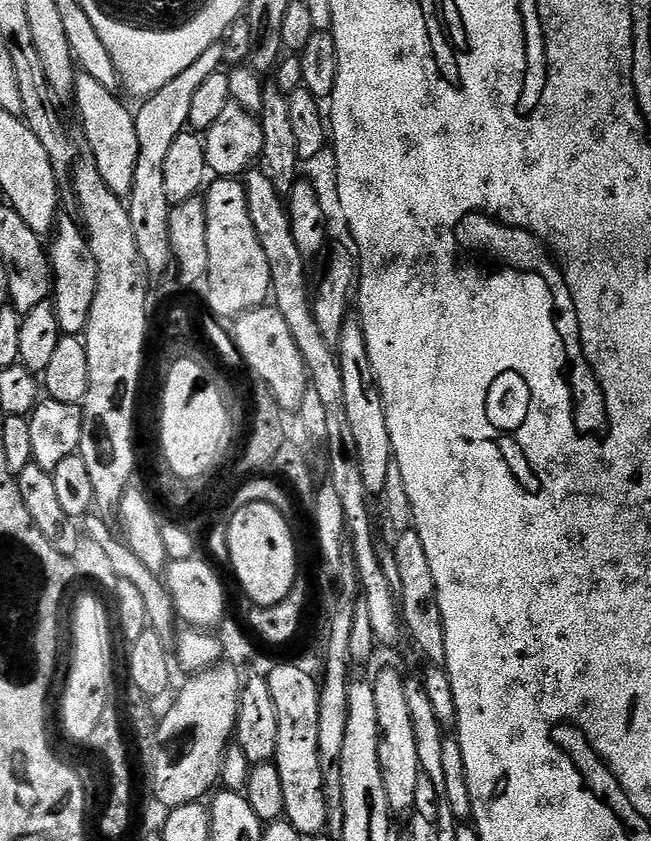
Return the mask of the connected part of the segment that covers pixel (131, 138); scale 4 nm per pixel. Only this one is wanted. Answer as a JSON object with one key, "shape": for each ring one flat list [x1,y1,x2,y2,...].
{"shape":[[77,71,74,101,84,127,84,140,92,151,89,152,91,159,96,162,98,174,102,174,102,182,106,182,116,196,127,198,134,186,134,166,138,166,138,132,133,109,128,109,118,97,116,92,106,90,106,86,90,78,90,74]]}

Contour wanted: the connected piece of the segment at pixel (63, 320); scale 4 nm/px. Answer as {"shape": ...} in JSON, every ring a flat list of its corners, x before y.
{"shape":[[64,215,57,219,46,248,48,261,52,264,51,299,56,305,58,326,66,336,80,336,88,327,90,306,94,306,94,294,98,290,98,270,88,245,88,238,83,227,73,220]]}

